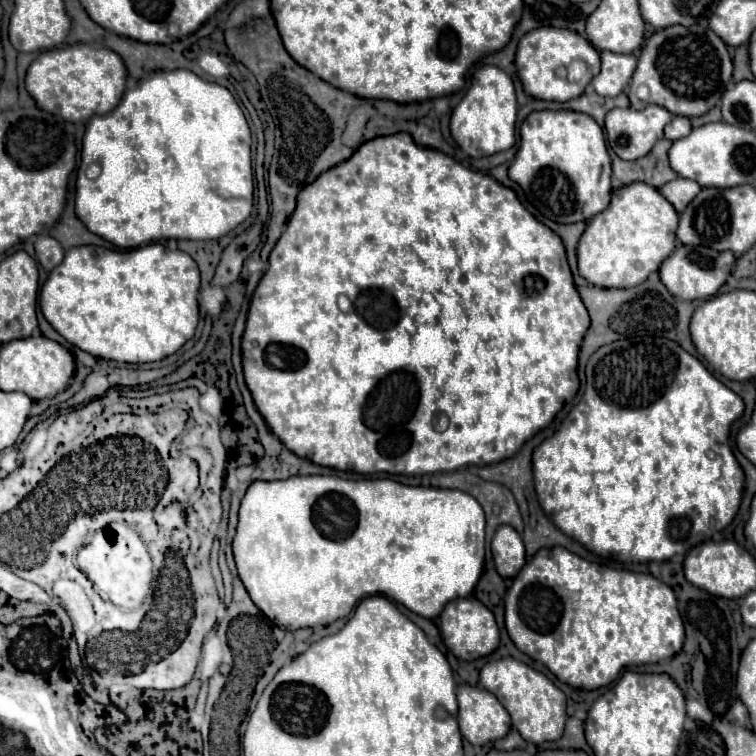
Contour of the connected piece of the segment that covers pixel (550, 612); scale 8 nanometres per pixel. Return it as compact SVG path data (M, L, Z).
M561 546L541 548L533 560L523 566L521 574L513 578L503 604L505 624L513 644L533 660L543 662L561 682L583 690L609 686L623 668L657 664L673 658L681 652L685 640L677 598L667 584L651 574L629 572L583 560Z

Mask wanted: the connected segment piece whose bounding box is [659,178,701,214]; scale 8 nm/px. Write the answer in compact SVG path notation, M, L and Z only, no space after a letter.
M675 178L671 182L667 182L659 192L661 196L673 204L673 208L681 214L681 210L685 210L685 206L699 194L699 184L687 178Z

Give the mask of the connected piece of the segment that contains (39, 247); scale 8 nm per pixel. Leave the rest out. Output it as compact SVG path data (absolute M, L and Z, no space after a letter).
M39 236L37 238L37 242L35 242L35 256L37 256L39 264L47 272L61 264L63 254L65 254L65 250L63 250L63 246L55 238L51 238L51 236Z

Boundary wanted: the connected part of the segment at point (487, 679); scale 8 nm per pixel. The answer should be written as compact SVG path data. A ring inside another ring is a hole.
M501 658L487 662L479 672L479 684L497 696L497 700L505 706L511 716L513 728L523 736L525 742L541 744L559 740L565 728L565 694L541 672L529 668L527 664L515 658Z

